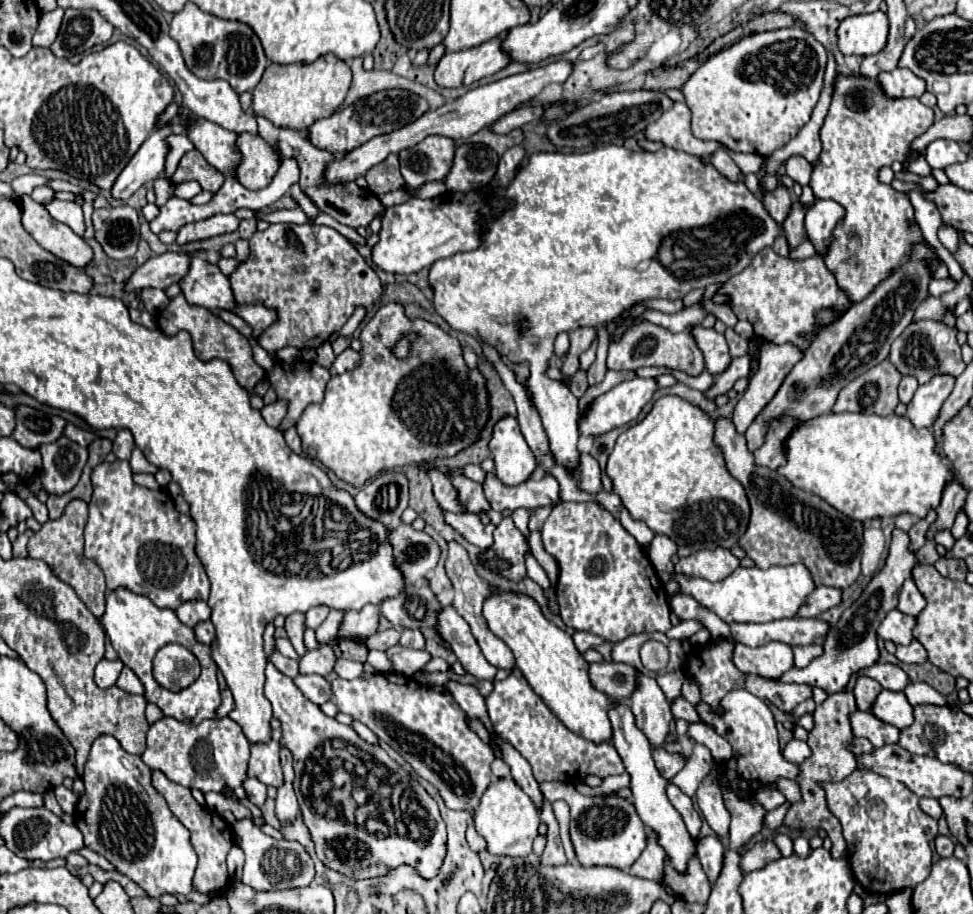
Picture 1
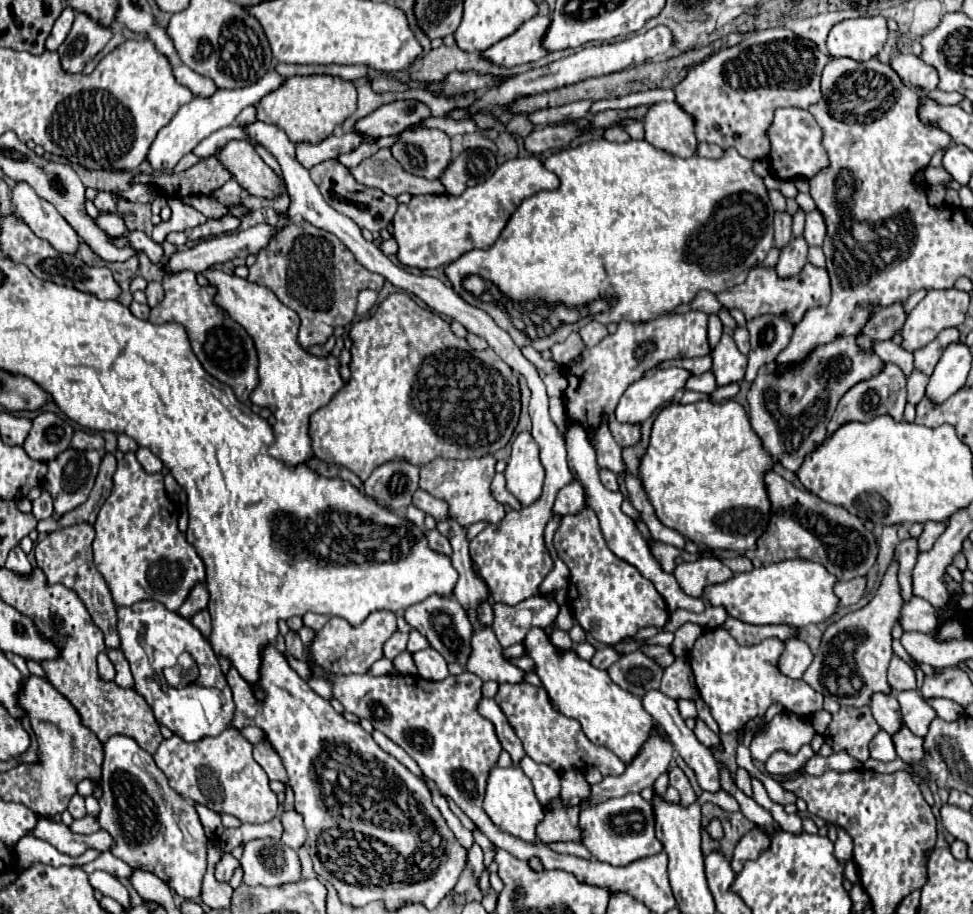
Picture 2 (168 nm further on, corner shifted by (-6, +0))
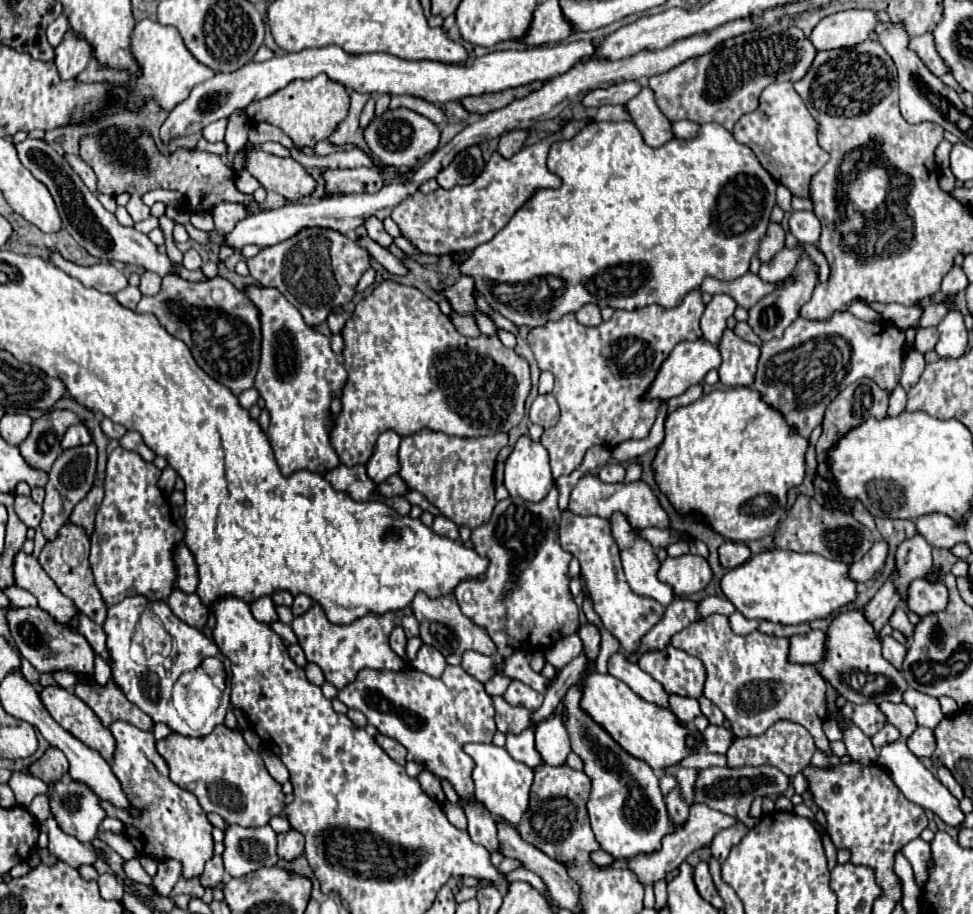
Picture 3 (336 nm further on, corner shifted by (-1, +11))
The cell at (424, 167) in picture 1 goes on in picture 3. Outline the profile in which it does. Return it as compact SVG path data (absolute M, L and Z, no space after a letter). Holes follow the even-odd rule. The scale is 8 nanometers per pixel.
M405 107L387 109L383 115L375 117L363 133L373 155L383 165L391 165L395 169L413 169L421 159L431 155L439 145L439 127L427 117Z

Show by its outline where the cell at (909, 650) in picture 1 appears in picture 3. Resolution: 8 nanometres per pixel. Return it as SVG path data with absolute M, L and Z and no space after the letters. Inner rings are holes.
M901 605L901 607L897 607L897 609L893 611L893 615L891 615L891 619L889 619L889 625L891 625L893 629L901 631L901 633L903 633L903 635L907 635L907 637L913 637L913 625L909 623L907 613L905 613L905 607L903 607L903 605Z

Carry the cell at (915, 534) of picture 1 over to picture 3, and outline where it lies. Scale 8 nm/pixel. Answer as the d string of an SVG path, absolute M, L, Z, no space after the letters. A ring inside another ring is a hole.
M895 575L891 579L887 579L887 583L877 591L877 595L865 605L863 613L865 613L865 619L873 625L875 629L875 637L879 639L879 633L883 629L883 625L889 621L891 613L895 611L895 607L901 603L899 595L895 593Z

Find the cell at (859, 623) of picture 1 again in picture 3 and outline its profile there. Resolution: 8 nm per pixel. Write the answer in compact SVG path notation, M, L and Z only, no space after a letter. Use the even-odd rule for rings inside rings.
M845 611L833 619L827 631L825 661L815 667L849 703L903 703L903 693L909 689L901 671L883 659L881 643L875 639L873 627L865 621L861 611Z

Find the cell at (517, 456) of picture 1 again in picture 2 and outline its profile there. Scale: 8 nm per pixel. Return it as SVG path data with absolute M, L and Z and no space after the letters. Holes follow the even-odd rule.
M520 432L514 438L504 476L506 488L520 500L522 506L530 506L540 498L544 468L538 460L538 444L530 436L530 432Z

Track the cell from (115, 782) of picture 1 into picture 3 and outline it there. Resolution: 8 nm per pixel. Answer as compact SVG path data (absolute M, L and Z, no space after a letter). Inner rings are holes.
M115 721L111 725L111 733L117 741L115 757L111 761L111 769L123 785L129 801L135 807L141 807L141 817L131 817L127 811L113 807L109 801L101 801L103 809L109 817L117 817L125 823L127 839L137 847L143 855L153 855L155 859L179 859L183 863L183 877L199 877L203 873L205 863L213 857L213 825L207 821L205 811L201 809L197 797L169 779L169 767L165 759L155 749L153 731L137 729L127 721Z

